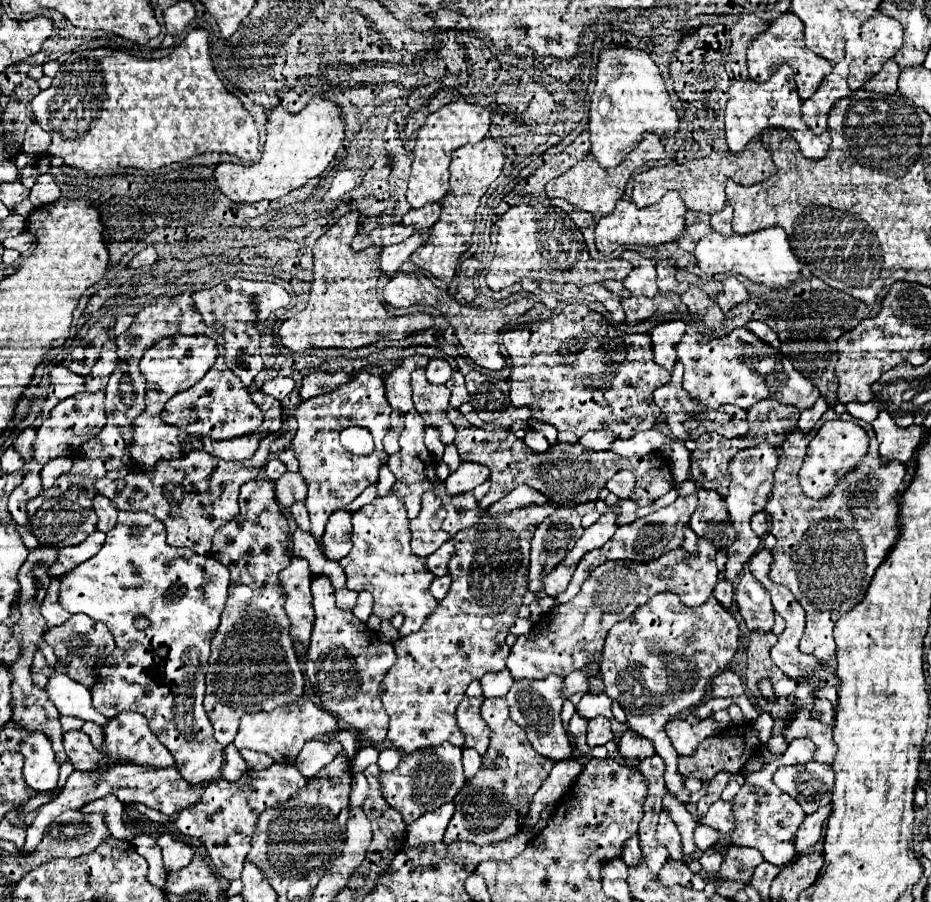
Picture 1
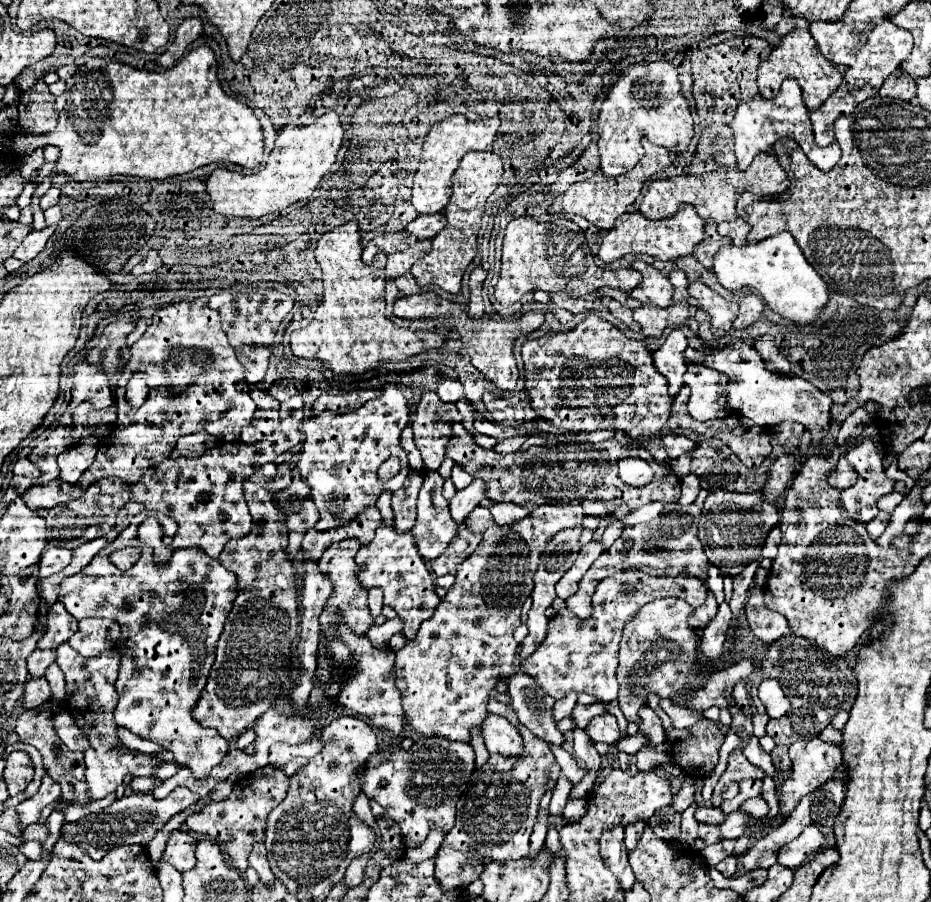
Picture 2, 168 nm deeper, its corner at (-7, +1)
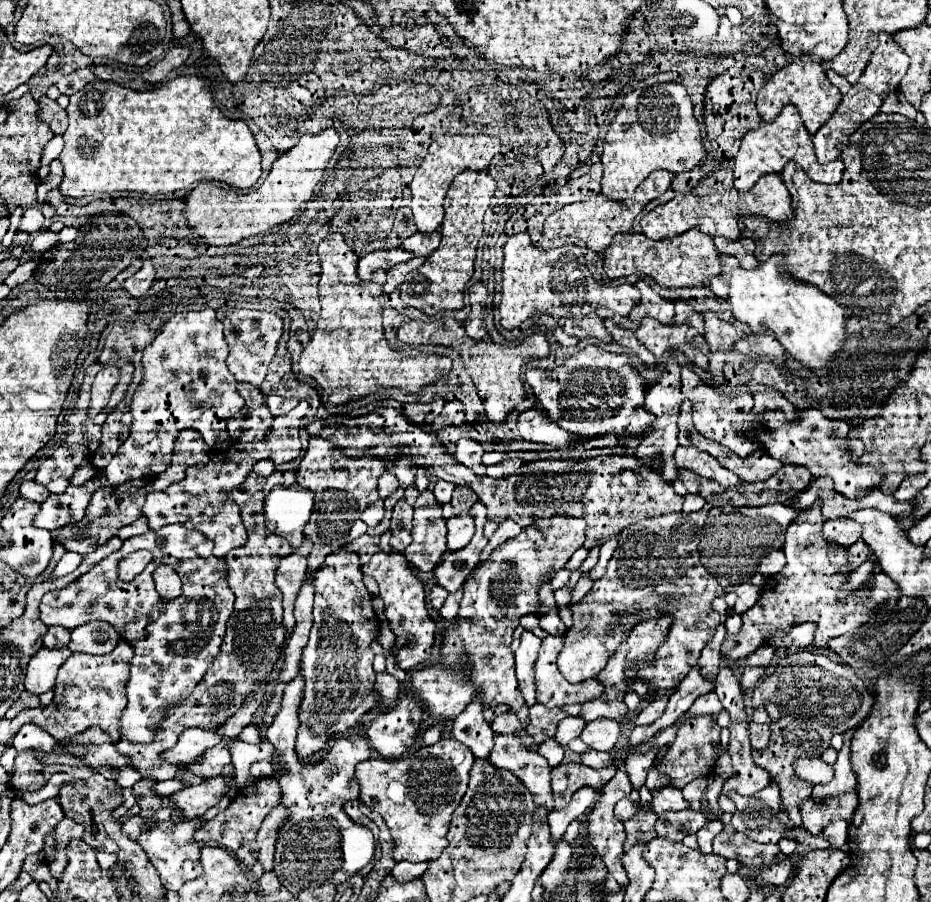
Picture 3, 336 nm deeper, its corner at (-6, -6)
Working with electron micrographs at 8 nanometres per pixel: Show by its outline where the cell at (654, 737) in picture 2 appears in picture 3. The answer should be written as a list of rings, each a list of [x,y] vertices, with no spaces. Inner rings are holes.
[[[665,695],[665,697],[659,697],[659,699],[651,701],[649,705],[645,705],[645,707],[641,709],[641,713],[637,715],[635,725],[647,725],[647,723],[653,723],[653,721],[655,721],[663,711],[665,711],[667,701],[669,701],[669,697]]]

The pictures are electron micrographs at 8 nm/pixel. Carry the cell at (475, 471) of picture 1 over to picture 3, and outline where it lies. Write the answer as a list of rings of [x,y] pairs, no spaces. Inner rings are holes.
[[[465,515],[465,517],[451,517],[447,519],[447,547],[449,551],[459,551],[463,547],[469,545],[473,533],[475,533],[475,525],[473,525],[473,517]]]

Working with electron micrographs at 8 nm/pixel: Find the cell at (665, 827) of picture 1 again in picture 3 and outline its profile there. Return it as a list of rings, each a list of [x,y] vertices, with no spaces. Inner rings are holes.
[[[699,777],[699,779],[691,781],[687,787],[683,787],[683,795],[691,803],[691,809],[695,809],[695,811],[701,809],[705,787],[707,787],[707,777]]]

